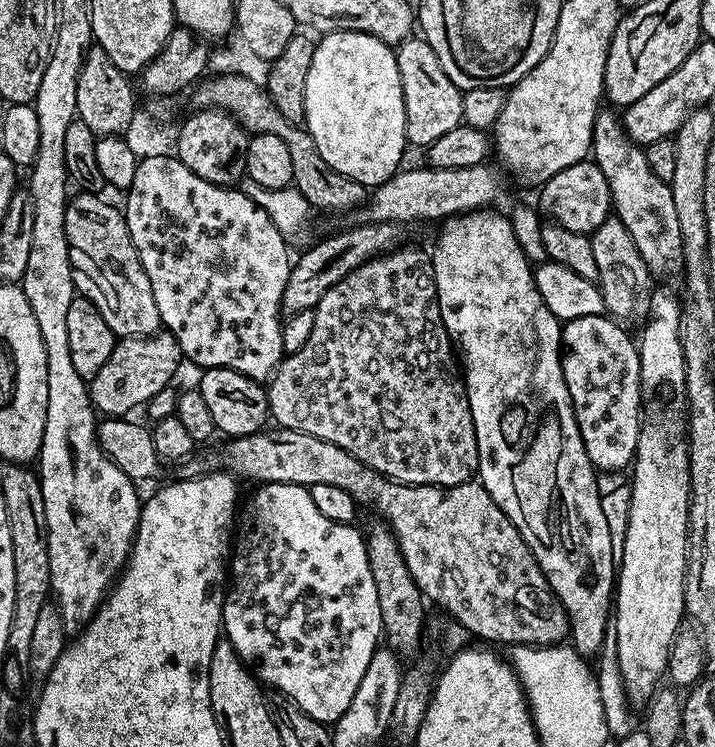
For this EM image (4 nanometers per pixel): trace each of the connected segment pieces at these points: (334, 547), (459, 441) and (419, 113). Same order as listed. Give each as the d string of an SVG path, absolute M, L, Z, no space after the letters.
M260 484L257 487L257 492L249 498L248 501L243 501L242 511L238 516L238 527L234 532L234 551L230 556L230 580L231 583L227 585L226 595L224 597L224 614L222 617L222 632L223 635L234 646L236 653L242 658L242 662L247 668L250 669L252 675L260 681L261 685L267 686L269 689L275 690L281 696L287 696L288 699L294 701L302 711L306 714L310 714L310 718L314 718L318 722L327 724L329 726L335 725L338 718L342 718L342 714L346 714L346 706L350 706L351 700L354 698L354 693L357 692L358 686L362 682L362 674L366 674L366 666L370 666L370 658L376 653L378 645L382 640L382 629L384 627L384 619L380 613L380 607L378 606L378 586L374 582L374 574L370 574L370 562L368 561L368 546L365 537L356 529L356 526L352 524L339 524L338 522L330 522L330 518L324 517L318 506L314 506L314 498L310 498L308 488L303 484Z
M401 246L388 252L385 256L358 266L342 282L330 286L326 294L314 309L314 330L310 330L310 338L306 338L306 346L302 350L290 352L276 367L276 373L267 381L268 410L273 421L282 428L298 430L302 434L314 434L314 438L322 438L326 442L334 442L334 446L342 446L358 462L378 470L383 476L389 476L400 484L417 484L418 486L438 486L449 488L459 484L467 484L479 473L478 438L474 418L468 401L468 387L464 384L461 365L454 351L454 341L448 336L446 326L442 322L442 310L438 306L438 294L434 282L432 258L427 251L420 248Z
M409 38L395 45L398 74L402 78L402 98L406 106L406 134L409 145L417 144L420 150L438 142L442 134L454 130L462 123L462 98L464 92L442 70L438 54L422 38Z

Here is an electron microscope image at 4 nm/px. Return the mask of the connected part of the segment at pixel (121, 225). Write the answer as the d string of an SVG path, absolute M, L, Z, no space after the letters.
M88 190L79 194L69 199L64 227L77 293L94 302L102 318L106 318L106 326L118 338L156 335L162 328L158 305L154 302L154 290L150 290L150 278L142 270L138 250L134 250L123 211L96 196L100 194Z

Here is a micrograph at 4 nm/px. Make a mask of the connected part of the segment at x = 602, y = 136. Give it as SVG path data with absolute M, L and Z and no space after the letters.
M607 110L596 113L590 156L602 174L606 174L614 214L622 226L630 230L630 238L634 238L634 246L638 246L638 254L642 254L642 262L646 262L649 273L653 277L679 277L684 266L684 247L678 213L674 211L672 185L650 170L644 148L635 144L624 131L621 117L617 113L616 116Z

